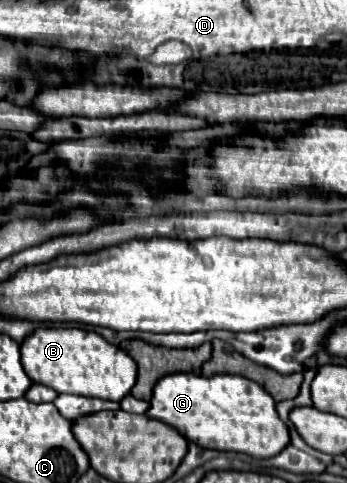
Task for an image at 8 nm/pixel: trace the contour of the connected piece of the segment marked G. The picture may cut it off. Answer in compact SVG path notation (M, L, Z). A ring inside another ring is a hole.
M172 374L156 384L150 400L148 418L156 418L180 434L186 440L214 450L244 452L254 458L272 458L290 444L290 432L276 414L276 402L256 382L242 376L192 376Z

